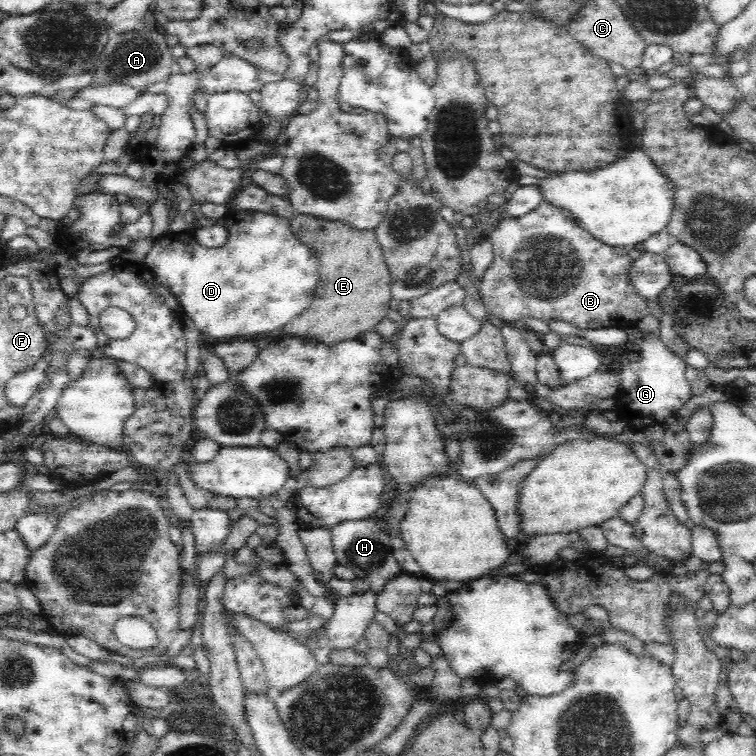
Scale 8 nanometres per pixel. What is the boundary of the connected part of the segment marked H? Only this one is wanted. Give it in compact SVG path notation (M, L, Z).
M372 519L345 520L334 524L329 531L338 565L352 569L357 578L369 583L374 593L380 593L388 581L401 574L402 569L393 556L388 533L380 529Z

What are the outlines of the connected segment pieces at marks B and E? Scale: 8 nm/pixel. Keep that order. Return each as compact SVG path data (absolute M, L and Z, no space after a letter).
M543 200L537 207L536 210L532 210L532 212L520 218L509 219L502 217L498 227L495 228L494 232L489 236L489 241L493 246L494 260L485 272L479 292L479 296L481 296L483 304L488 312L491 312L494 317L501 318L502 320L519 326L520 318L532 316L534 318L540 318L540 320L559 318L560 320L564 320L564 322L570 322L572 326L578 326L580 328L601 329L602 327L635 327L638 319L649 314L649 310L647 300L638 294L638 291L634 288L629 277L630 268L632 268L633 263L633 260L628 256L629 248L609 247L602 243L601 240L594 238L590 232L582 228L580 221L576 221L570 212L551 202Z
M297 214L290 220L292 232L314 252L320 263L320 284L308 312L300 314L284 332L306 336L324 344L352 340L376 328L388 314L392 277L385 263L376 230L360 231L342 221Z

